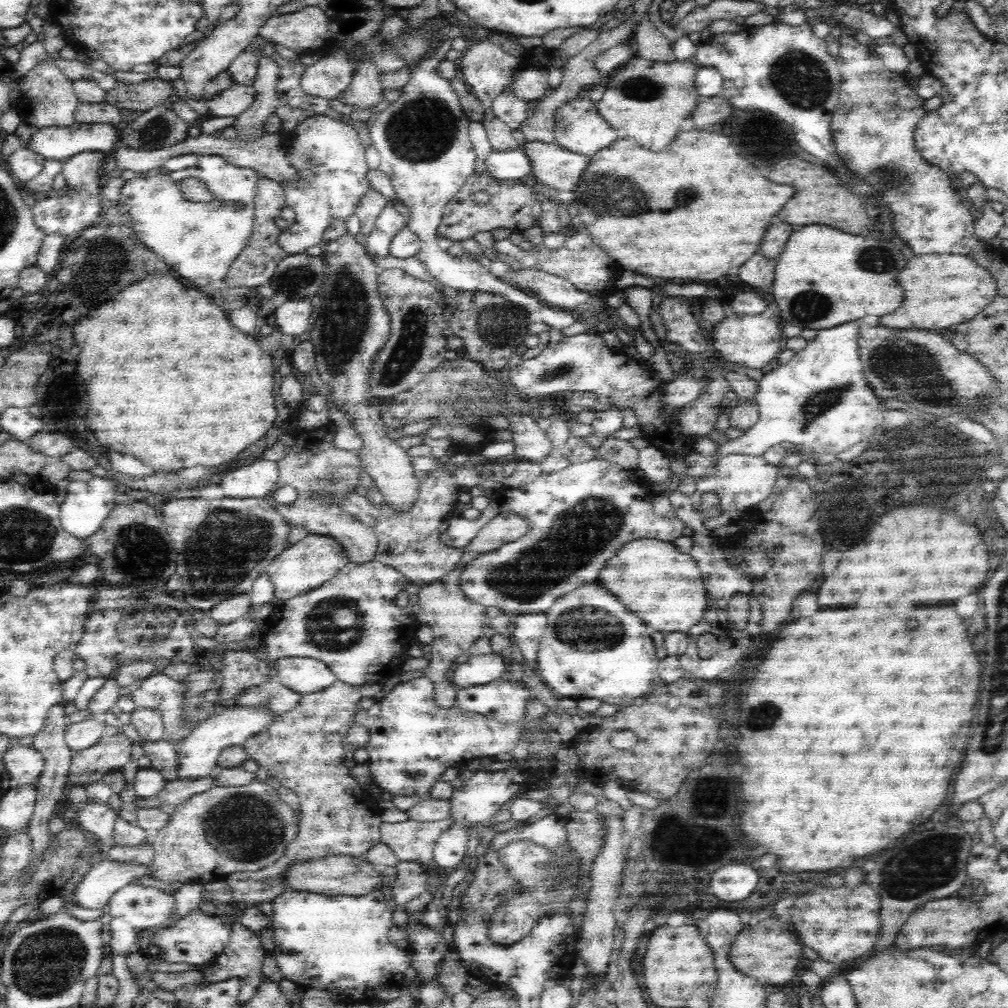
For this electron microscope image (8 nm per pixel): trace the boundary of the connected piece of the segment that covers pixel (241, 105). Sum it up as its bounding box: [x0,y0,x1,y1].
[206,83,254,116]

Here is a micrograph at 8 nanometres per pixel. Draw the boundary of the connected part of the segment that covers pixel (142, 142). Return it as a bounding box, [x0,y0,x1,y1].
[120,104,190,150]

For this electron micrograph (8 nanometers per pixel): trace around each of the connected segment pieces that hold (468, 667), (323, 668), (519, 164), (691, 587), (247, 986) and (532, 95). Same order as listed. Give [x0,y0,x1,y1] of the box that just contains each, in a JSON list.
[[452,652,507,688],[271,656,337,696],[485,148,533,181],[598,539,707,633],[205,922,265,1002],[512,67,549,103]]

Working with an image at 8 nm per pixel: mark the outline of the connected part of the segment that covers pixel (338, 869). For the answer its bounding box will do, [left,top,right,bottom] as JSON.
[284,856,384,896]

